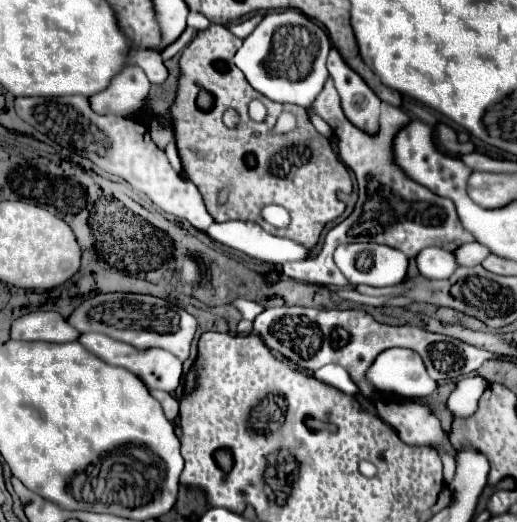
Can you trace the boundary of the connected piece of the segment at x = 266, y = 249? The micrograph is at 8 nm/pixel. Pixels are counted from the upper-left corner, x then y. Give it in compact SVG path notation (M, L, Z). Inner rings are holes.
M213 222L209 226L207 234L221 242L223 246L229 246L233 250L239 250L259 262L271 264L271 266L281 266L283 262L289 260L305 260L309 256L309 250L299 246L293 240L287 238L277 238L269 232L265 232L259 224L255 222ZM245 246L245 250L241 250Z

